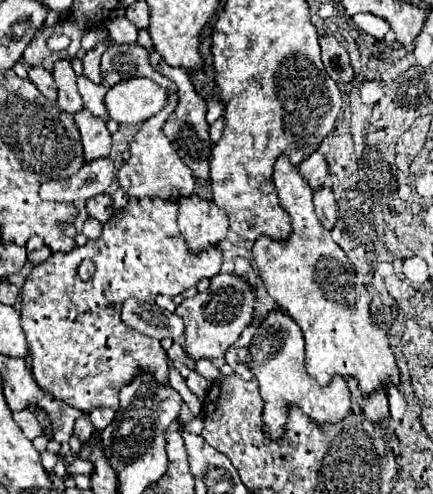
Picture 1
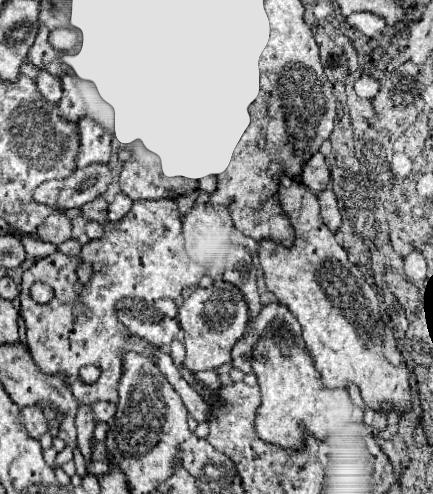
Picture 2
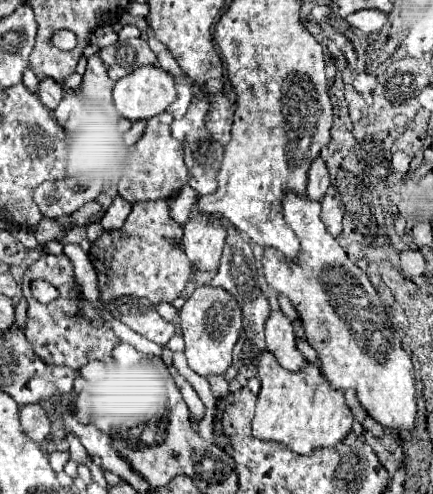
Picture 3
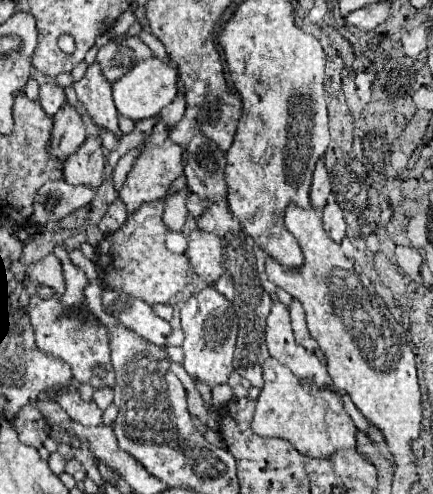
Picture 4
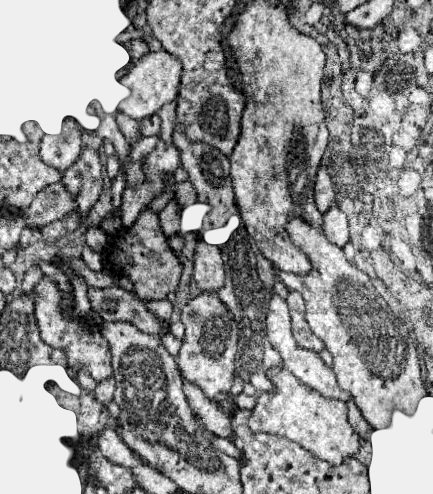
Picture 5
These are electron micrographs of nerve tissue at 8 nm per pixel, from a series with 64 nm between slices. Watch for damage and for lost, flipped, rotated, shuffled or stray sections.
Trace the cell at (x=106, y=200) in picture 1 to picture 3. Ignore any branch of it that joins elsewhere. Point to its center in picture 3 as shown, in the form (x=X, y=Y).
(x=92, y=212)

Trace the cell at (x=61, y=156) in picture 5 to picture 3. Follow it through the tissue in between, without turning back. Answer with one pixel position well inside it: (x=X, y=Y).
(x=72, y=116)

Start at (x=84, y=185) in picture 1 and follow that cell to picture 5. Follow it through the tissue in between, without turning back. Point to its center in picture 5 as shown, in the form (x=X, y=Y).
(x=53, y=203)

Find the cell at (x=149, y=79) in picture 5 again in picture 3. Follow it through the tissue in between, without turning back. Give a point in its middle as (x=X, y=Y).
(x=148, y=91)

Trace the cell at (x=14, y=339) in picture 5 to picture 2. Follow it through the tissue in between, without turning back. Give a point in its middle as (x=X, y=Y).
(x=26, y=384)

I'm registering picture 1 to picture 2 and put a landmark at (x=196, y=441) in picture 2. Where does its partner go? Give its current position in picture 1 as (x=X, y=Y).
(x=193, y=435)

